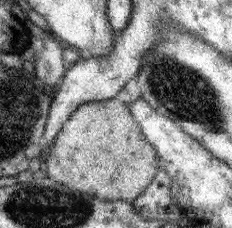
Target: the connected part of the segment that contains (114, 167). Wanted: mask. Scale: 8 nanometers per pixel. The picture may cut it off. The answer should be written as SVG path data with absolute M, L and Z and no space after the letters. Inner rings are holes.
M115 97L80 105L72 115L42 159L47 177L103 201L109 197L109 201L123 199L131 204L141 197L160 169L155 165L157 152L141 133L128 105Z

